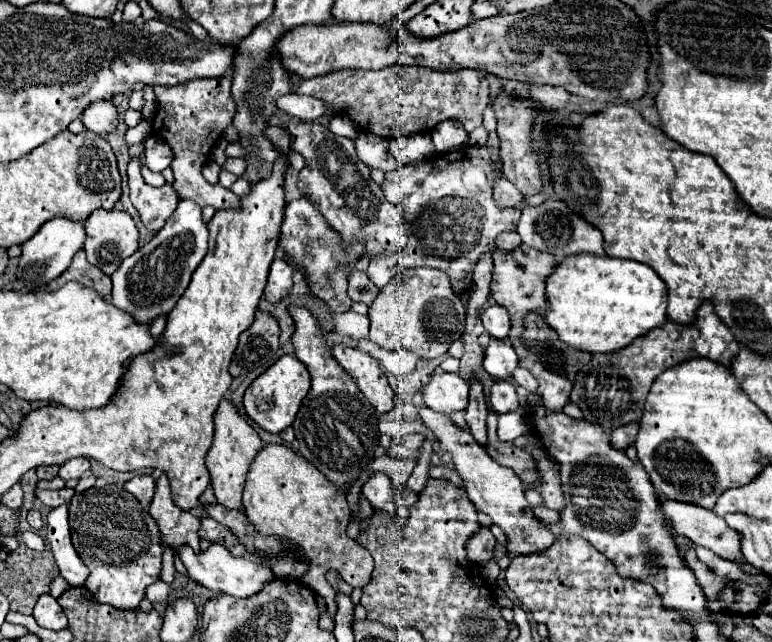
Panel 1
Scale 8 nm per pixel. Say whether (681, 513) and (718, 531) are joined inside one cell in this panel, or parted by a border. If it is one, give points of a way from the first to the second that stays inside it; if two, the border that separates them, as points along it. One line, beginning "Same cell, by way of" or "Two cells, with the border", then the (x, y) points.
Same cell, by way of (700, 524)

